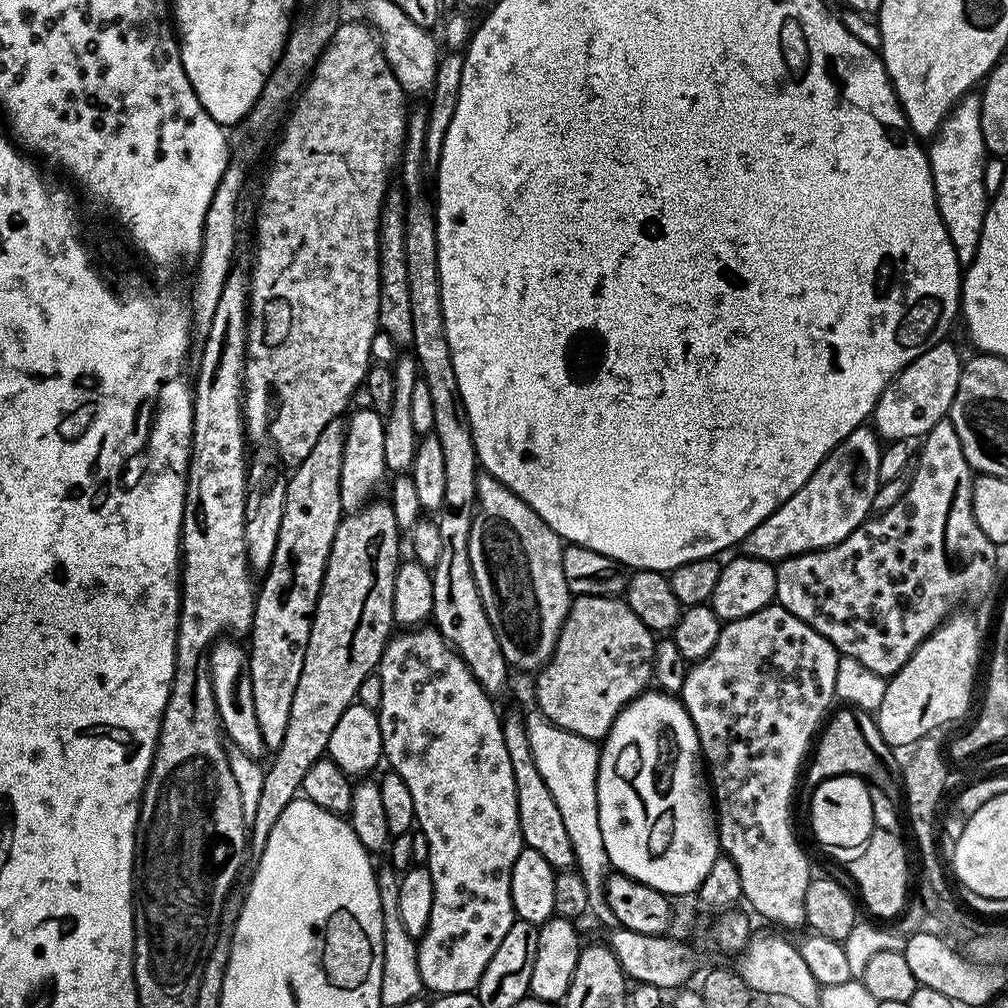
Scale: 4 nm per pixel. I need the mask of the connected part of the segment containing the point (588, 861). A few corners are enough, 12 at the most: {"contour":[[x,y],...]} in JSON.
{"contour":[[529,719],[575,867],[599,901],[610,868],[598,826],[593,741]]}

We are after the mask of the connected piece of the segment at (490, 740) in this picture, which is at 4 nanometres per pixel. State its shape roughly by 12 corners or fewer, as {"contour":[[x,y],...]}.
{"contour":[[435,626],[384,647],[429,842],[429,993],[475,992],[525,848],[493,697]]}

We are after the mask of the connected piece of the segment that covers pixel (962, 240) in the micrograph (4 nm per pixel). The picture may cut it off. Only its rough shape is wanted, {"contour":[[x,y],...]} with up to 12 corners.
{"contour":[[979,95],[926,151],[958,262],[976,257],[990,203]]}

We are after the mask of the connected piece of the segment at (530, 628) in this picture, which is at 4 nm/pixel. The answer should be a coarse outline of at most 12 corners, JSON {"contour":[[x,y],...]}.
{"contour":[[477,475],[470,566],[504,659],[552,658],[565,545]]}

